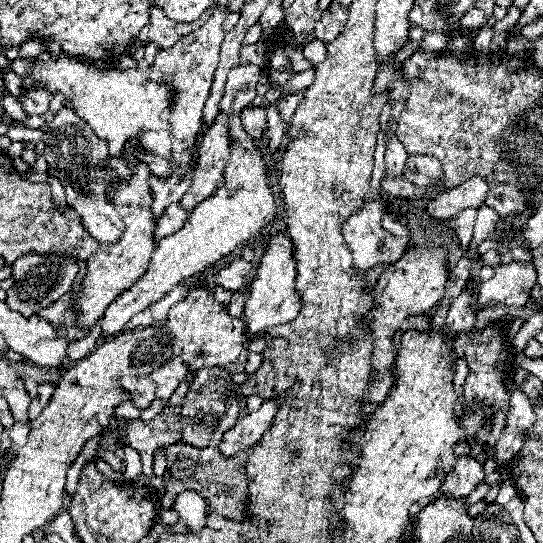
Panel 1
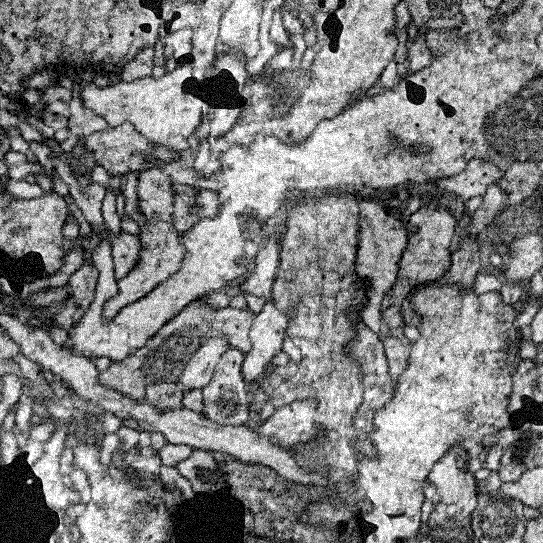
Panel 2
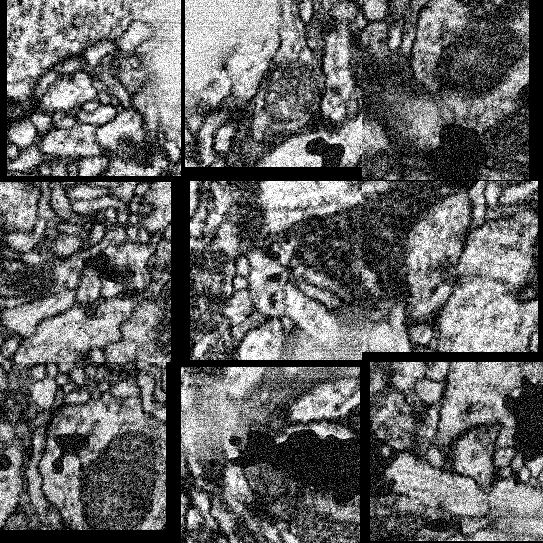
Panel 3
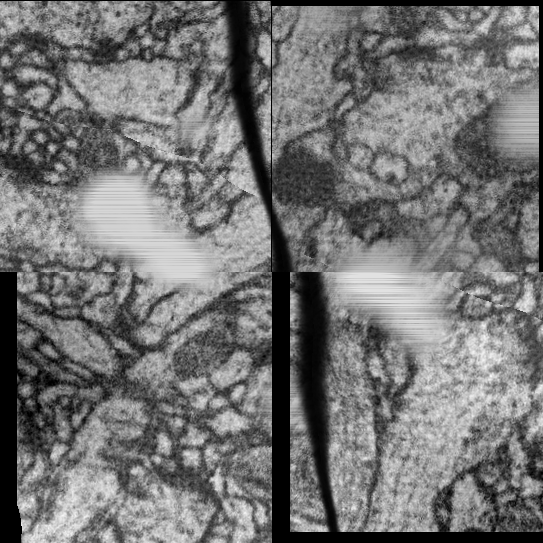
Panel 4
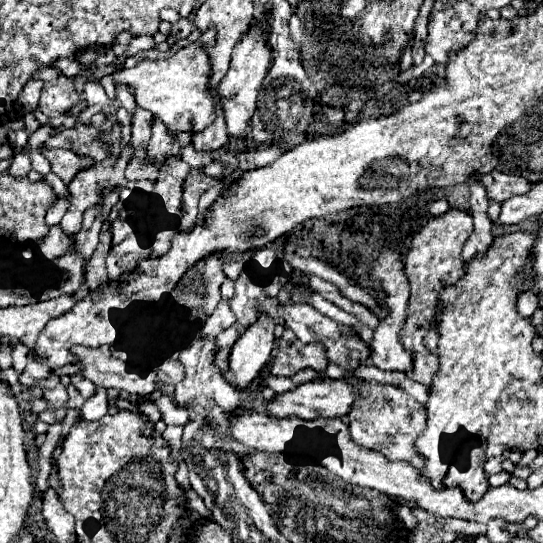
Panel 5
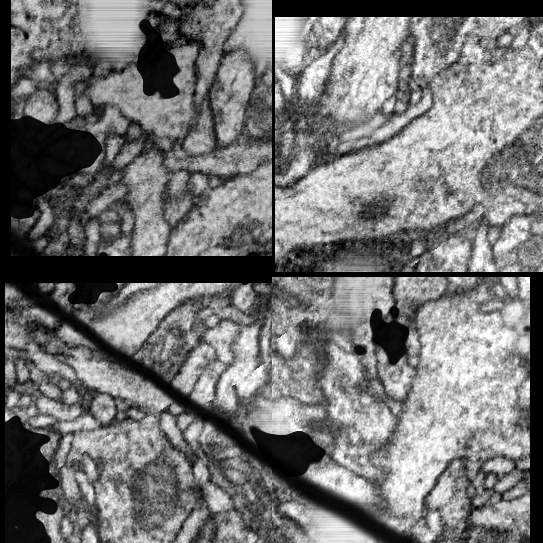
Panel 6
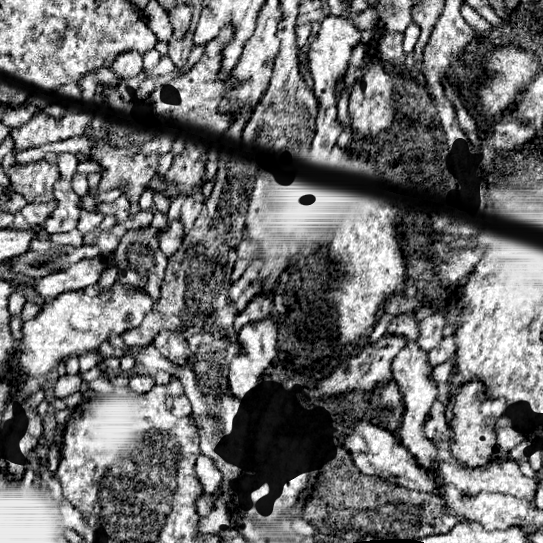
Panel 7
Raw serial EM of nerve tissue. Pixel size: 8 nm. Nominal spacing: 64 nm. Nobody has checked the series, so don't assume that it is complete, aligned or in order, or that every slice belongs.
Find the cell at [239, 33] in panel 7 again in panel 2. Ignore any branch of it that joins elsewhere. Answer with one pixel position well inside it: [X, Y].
[204, 17]

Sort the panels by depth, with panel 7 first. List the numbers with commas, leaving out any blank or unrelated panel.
7, 3, 5, 6, 2, 4, 1

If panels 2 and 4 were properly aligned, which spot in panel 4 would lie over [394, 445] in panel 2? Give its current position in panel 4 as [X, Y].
[416, 457]

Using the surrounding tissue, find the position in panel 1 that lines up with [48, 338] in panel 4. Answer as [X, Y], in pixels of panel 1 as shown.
[7, 333]

